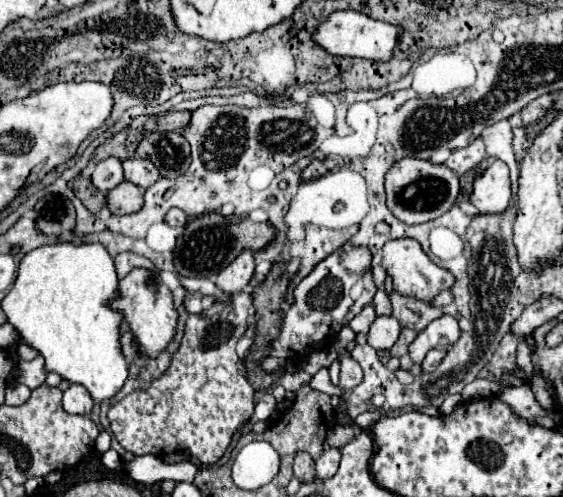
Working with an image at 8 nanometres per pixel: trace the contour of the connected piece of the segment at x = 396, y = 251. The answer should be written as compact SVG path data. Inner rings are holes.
M400 238L400 240L390 240L384 244L382 248L382 266L386 268L388 276L392 278L392 284L394 284L394 290L402 296L412 296L412 298L418 298L426 304L430 304L442 290L450 290L452 284L456 282L454 276L436 266L428 256L426 252L422 250L422 246L412 240L412 238Z

